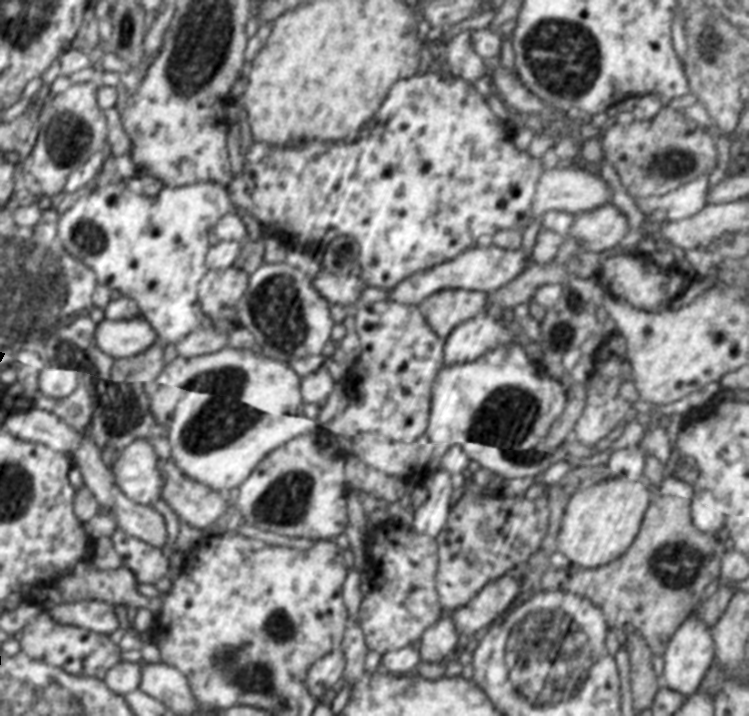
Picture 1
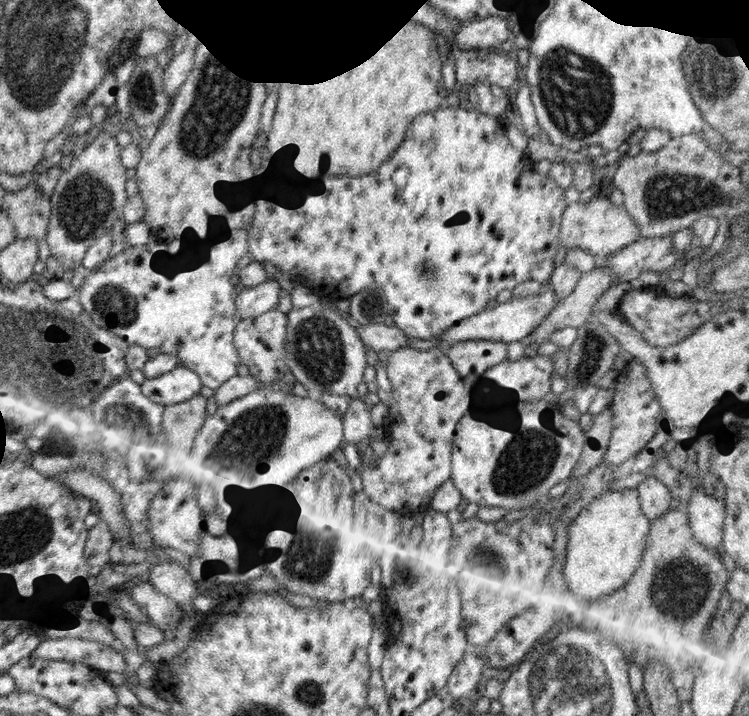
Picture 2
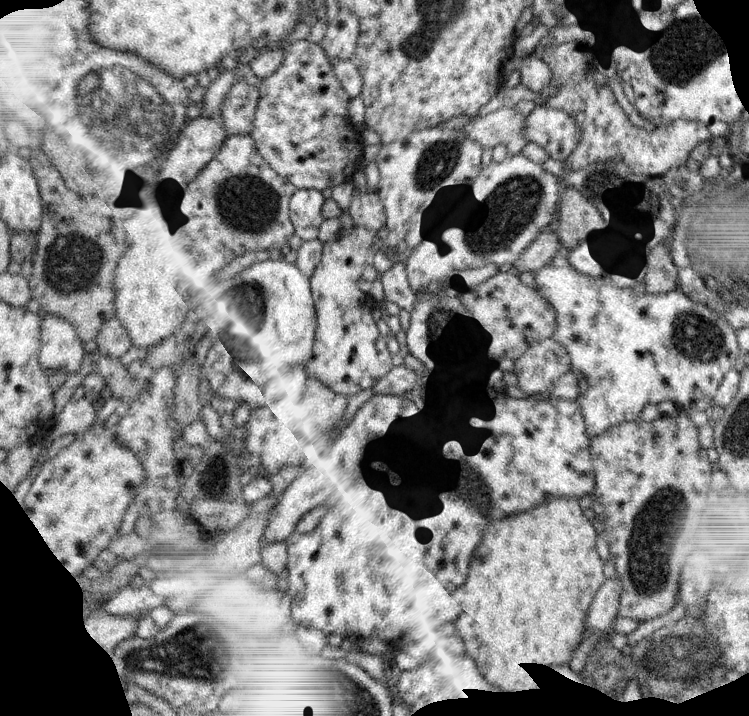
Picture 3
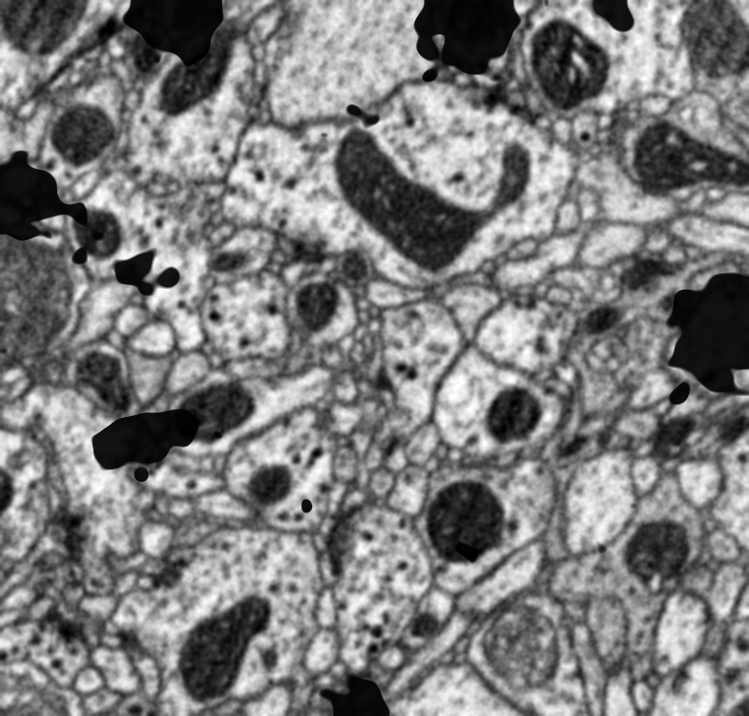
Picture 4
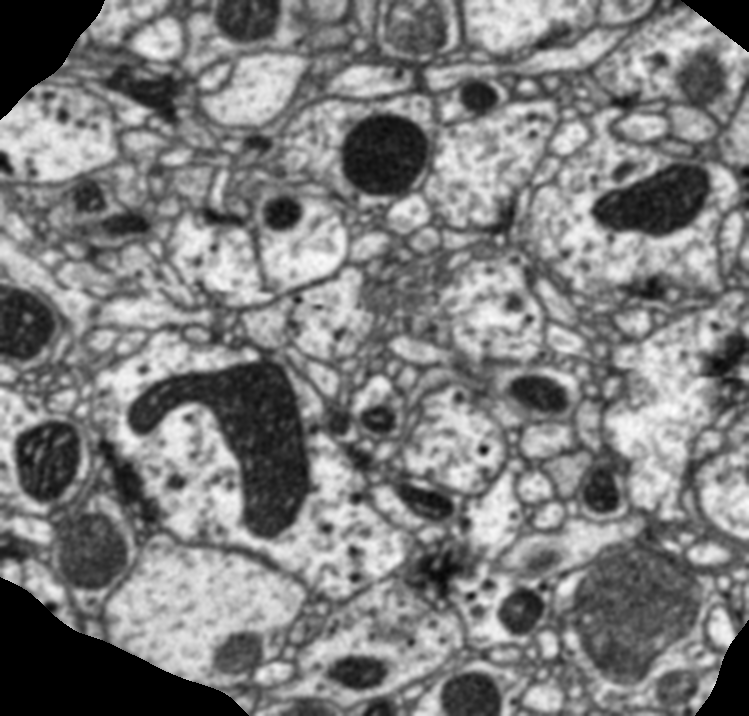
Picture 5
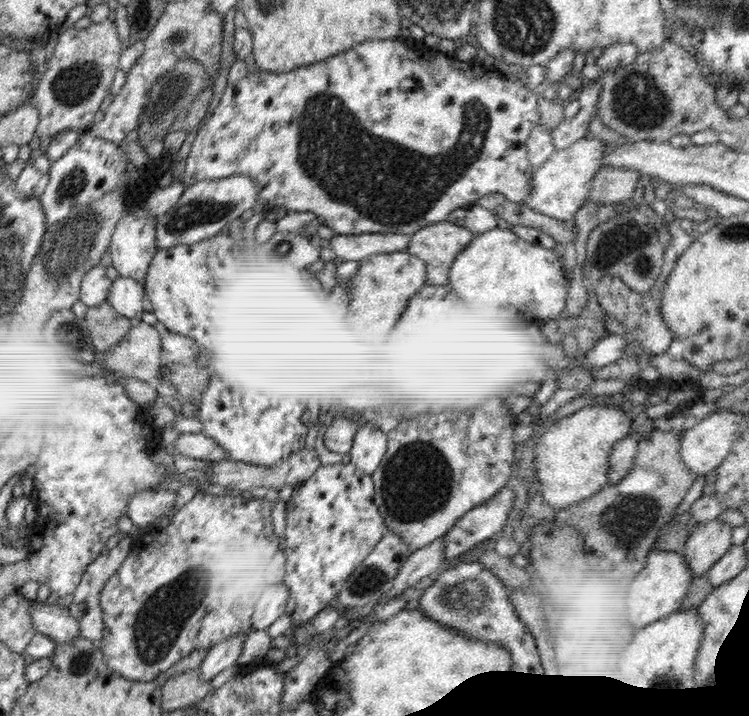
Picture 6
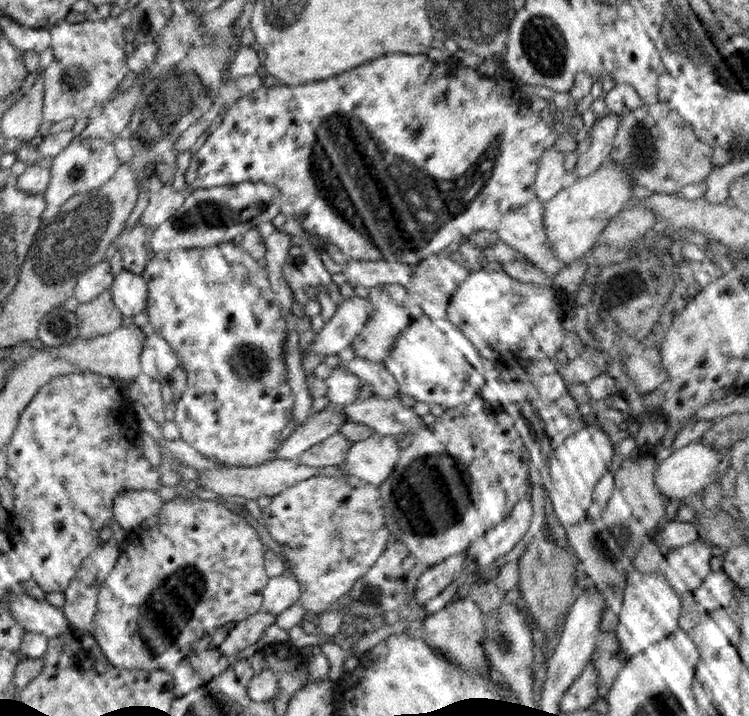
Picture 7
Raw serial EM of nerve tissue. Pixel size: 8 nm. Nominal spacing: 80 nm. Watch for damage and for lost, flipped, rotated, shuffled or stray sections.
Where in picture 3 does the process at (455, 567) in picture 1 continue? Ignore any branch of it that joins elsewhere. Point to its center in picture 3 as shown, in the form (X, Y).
(240, 207)

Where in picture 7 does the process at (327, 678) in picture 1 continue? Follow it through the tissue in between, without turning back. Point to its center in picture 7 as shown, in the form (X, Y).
(282, 590)

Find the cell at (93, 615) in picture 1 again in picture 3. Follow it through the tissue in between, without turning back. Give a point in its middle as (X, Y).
(442, 26)

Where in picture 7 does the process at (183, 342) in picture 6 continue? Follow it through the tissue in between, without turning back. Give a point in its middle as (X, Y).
(158, 359)

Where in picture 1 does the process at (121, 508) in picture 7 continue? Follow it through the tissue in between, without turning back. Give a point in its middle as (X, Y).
(143, 522)

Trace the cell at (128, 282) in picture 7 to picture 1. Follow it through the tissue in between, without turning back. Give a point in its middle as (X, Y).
(122, 338)

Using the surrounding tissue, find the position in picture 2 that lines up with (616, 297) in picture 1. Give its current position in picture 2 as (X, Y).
(632, 331)

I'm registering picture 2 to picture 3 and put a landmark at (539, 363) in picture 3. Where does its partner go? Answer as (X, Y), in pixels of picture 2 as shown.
(258, 301)

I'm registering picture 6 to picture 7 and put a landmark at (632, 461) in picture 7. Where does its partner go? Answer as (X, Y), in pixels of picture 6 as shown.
(660, 430)

